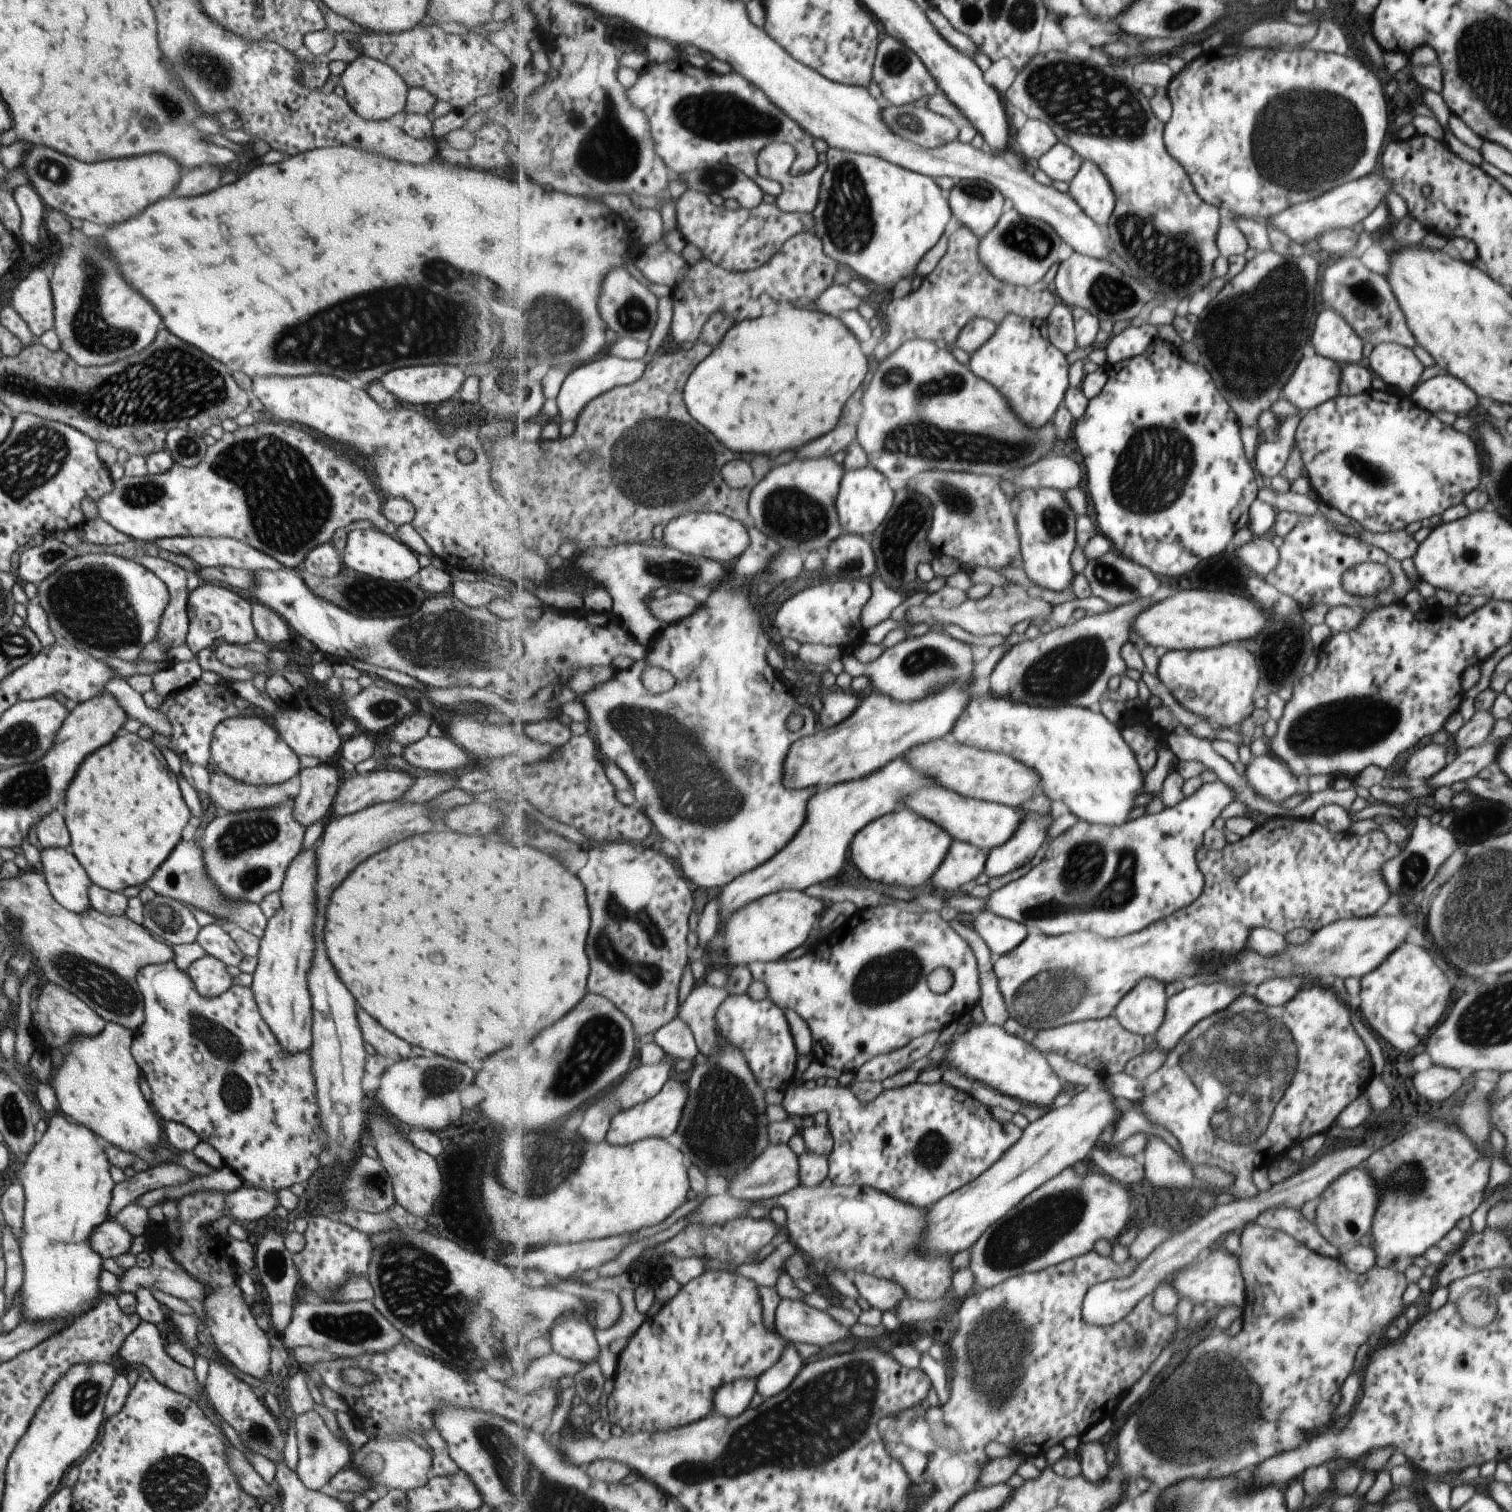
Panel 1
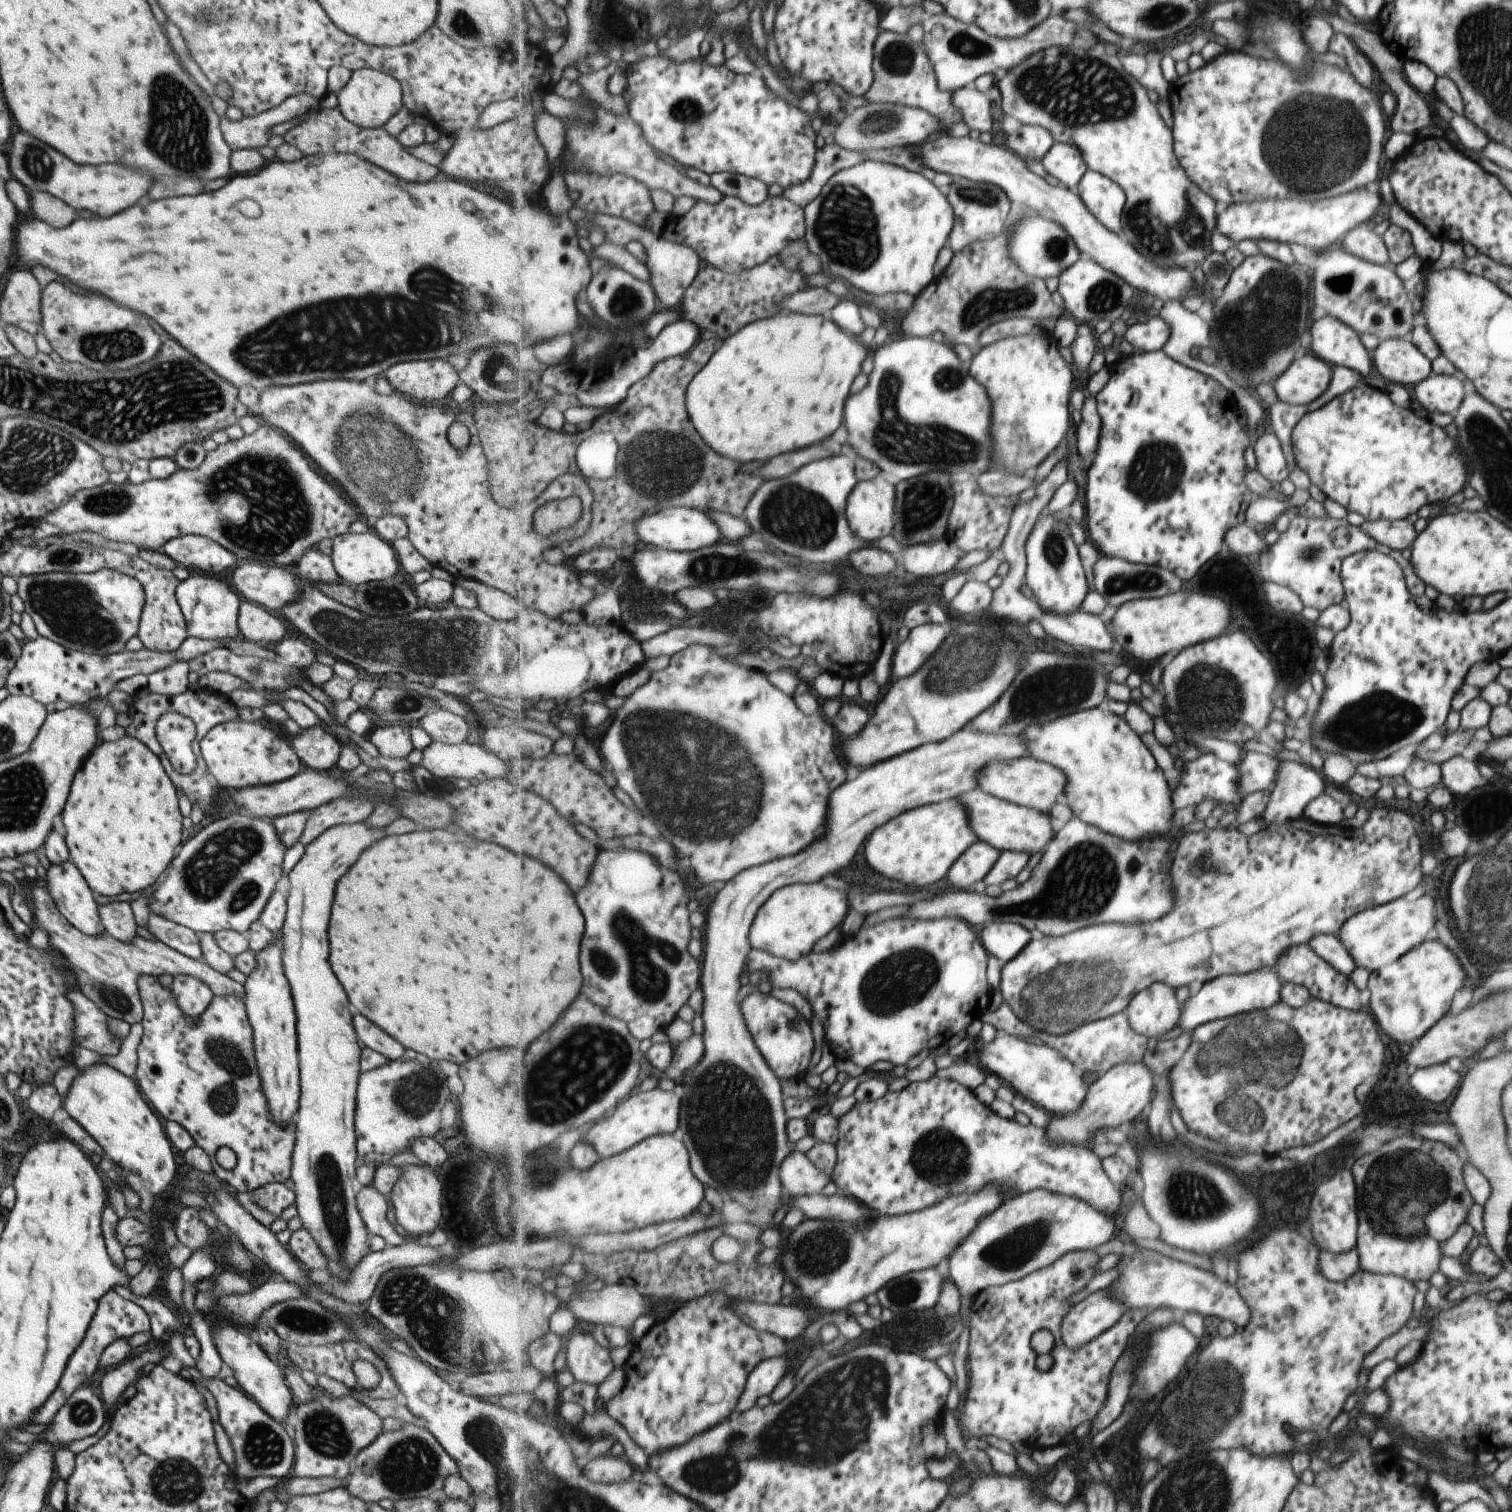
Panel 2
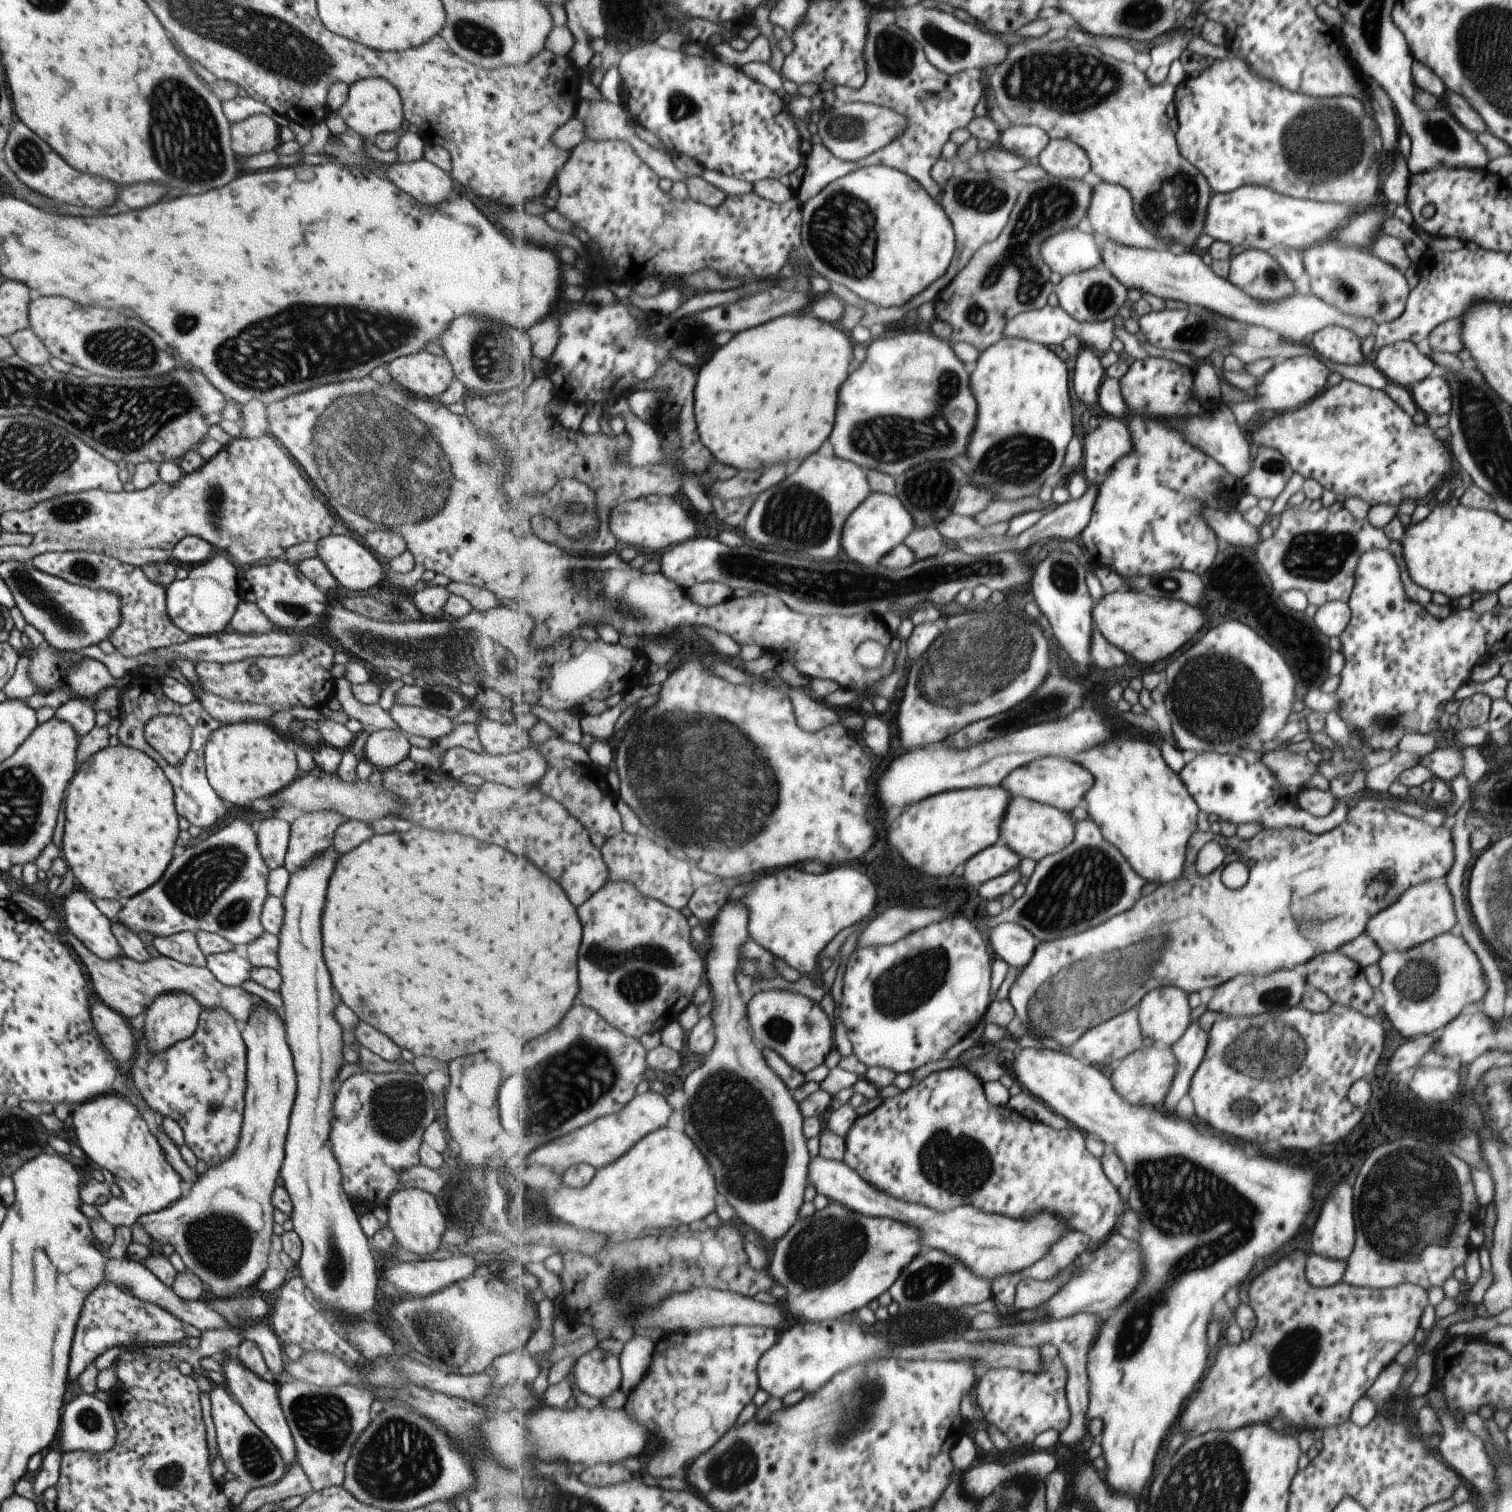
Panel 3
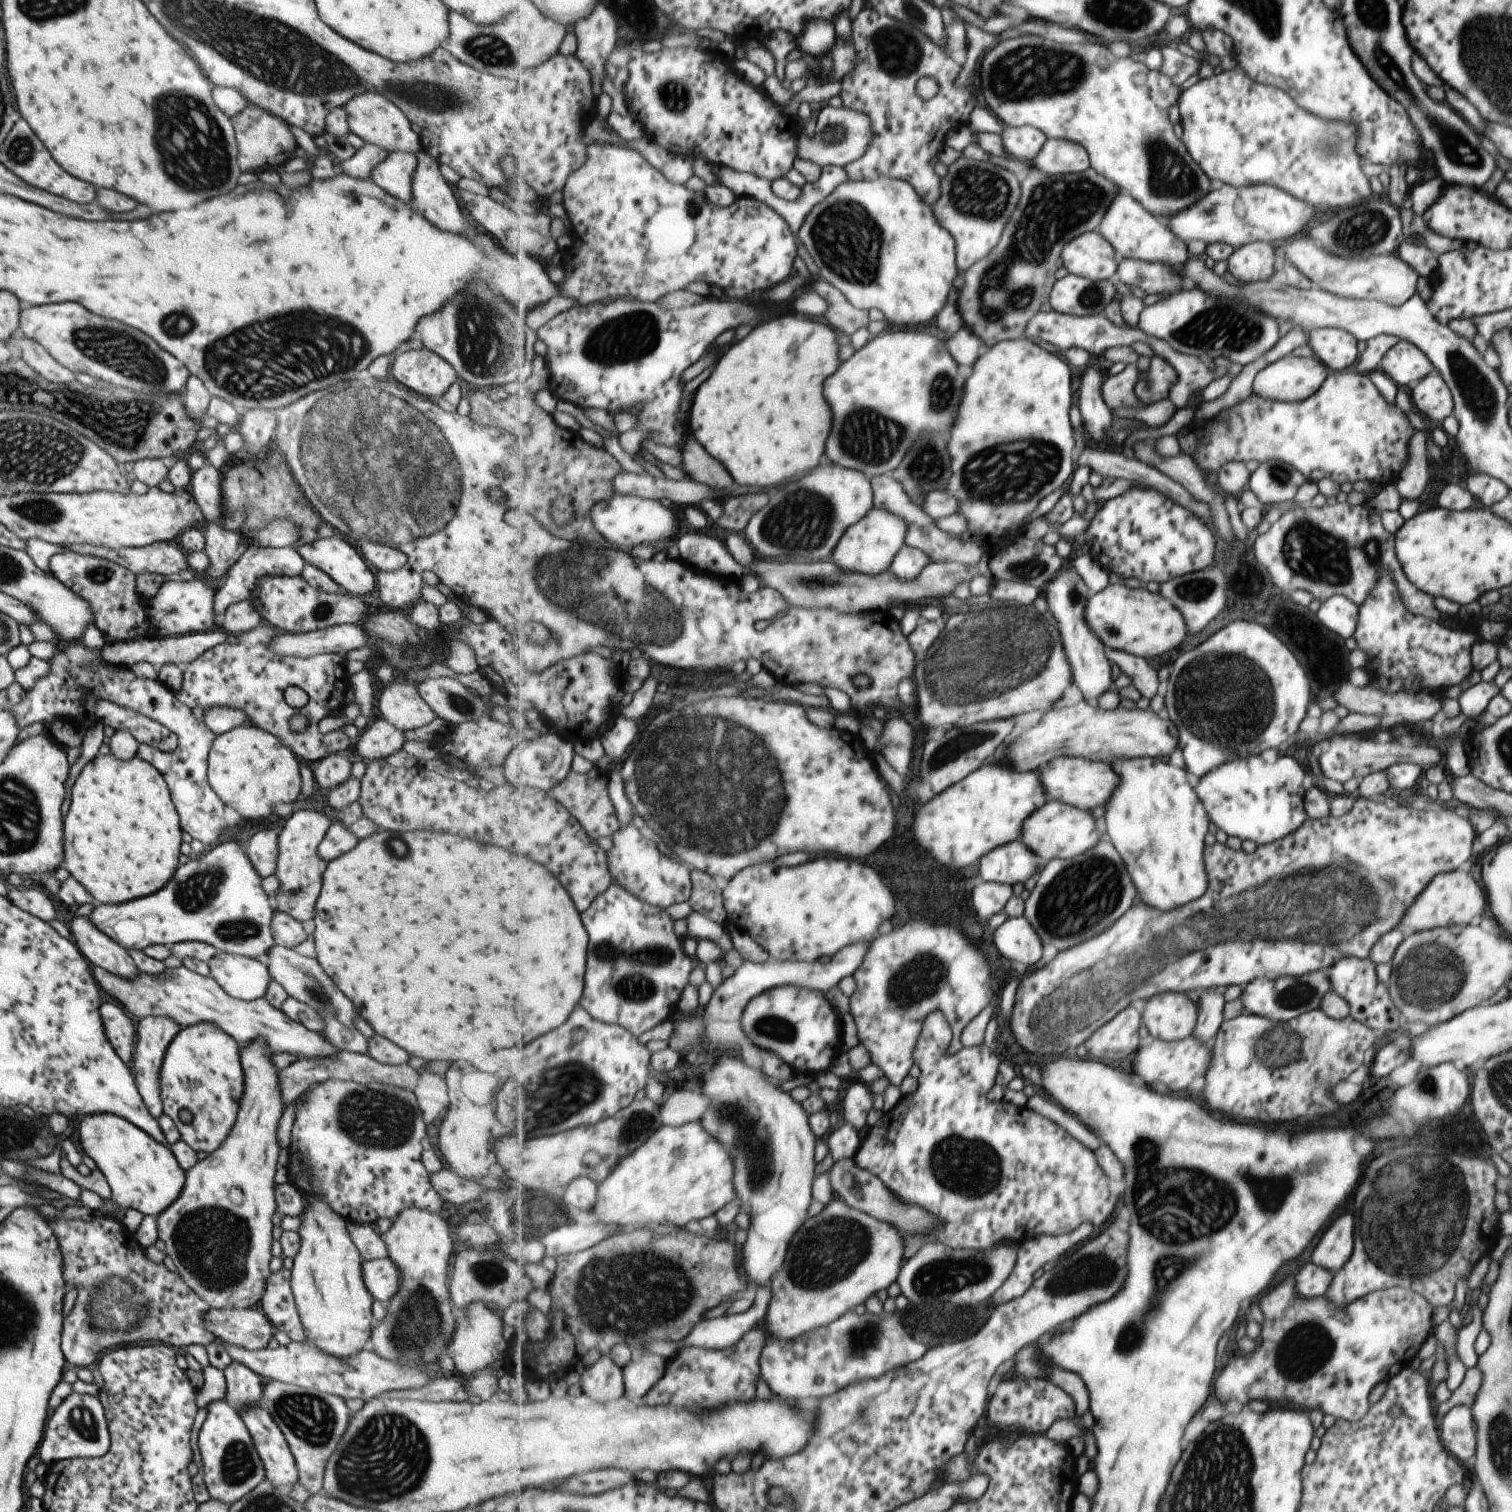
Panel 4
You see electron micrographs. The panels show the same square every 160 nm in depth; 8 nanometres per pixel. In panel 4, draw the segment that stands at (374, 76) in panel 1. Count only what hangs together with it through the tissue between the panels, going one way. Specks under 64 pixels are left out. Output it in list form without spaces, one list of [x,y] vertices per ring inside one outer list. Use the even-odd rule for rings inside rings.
[[[365,91],[349,99],[343,108],[347,116],[348,130],[359,136],[365,143],[380,146],[389,153],[391,151],[416,153],[421,150],[419,135],[413,132],[407,117],[386,95],[377,91]]]

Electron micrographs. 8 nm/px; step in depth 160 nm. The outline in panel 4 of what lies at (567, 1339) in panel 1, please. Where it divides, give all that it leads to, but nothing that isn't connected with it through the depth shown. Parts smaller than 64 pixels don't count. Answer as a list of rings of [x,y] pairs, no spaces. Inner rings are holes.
[[[602,1355],[590,1367],[585,1368],[579,1383],[590,1398],[607,1402],[619,1400],[626,1394],[624,1369],[609,1355]]]

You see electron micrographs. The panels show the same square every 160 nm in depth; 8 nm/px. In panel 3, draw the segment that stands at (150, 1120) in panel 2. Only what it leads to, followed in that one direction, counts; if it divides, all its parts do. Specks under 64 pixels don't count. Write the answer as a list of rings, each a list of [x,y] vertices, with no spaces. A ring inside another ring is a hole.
[[[105,1094],[76,1106],[67,1121],[72,1142],[83,1151],[84,1158],[109,1171],[120,1189],[120,1197],[107,1198],[104,1204],[97,1200],[91,1204],[113,1229],[131,1227],[137,1218],[166,1208],[181,1197],[181,1178],[166,1162],[157,1140],[141,1118],[142,1107],[137,1107],[140,1106],[131,1104],[124,1096]]]

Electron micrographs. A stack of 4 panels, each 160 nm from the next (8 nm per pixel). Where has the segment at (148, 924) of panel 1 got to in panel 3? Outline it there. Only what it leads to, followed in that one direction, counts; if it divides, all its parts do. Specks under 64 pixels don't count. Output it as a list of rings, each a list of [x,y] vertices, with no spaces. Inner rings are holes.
[[[179,932],[167,938],[157,937],[154,938],[152,945],[161,956],[197,968],[206,967],[205,958],[195,942],[193,932]]]

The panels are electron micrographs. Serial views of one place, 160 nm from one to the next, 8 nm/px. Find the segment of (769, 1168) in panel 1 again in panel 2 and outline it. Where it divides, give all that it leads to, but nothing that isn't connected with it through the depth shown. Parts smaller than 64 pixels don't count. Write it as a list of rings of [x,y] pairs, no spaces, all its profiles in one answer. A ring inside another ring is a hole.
[[[798,1151],[783,1161],[781,1176],[785,1192],[791,1195],[823,1193],[824,1188],[834,1182],[832,1176],[815,1166],[806,1153]]]

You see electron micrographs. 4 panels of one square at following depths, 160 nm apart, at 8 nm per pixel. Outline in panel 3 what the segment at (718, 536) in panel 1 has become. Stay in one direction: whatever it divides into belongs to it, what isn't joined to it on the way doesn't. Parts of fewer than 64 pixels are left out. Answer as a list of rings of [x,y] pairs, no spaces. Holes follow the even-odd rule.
[[[663,497],[656,503],[647,502],[646,498],[639,498],[632,502],[625,502],[617,506],[611,512],[609,526],[615,538],[619,540],[619,546],[631,546],[633,549],[655,548],[655,550],[674,548],[697,537],[699,524],[693,520],[691,508],[682,500],[671,497]]]

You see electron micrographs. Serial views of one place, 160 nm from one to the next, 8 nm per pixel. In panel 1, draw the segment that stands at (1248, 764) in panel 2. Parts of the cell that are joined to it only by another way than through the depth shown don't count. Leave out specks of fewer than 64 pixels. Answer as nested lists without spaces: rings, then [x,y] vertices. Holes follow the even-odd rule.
[[[1221,781],[1204,783],[1194,794],[1182,798],[1181,802],[1174,807],[1165,807],[1160,813],[1151,815],[1141,815],[1140,817],[1127,821],[1122,825],[1104,825],[1101,823],[1090,823],[1080,819],[1075,825],[1061,833],[1049,844],[1042,861],[1034,866],[1026,875],[1007,883],[1004,887],[996,890],[989,896],[985,909],[992,910],[995,914],[1005,918],[1020,922],[1027,926],[1029,932],[1043,933],[1052,937],[1066,935],[1069,933],[1090,931],[1095,932],[1105,938],[1123,938],[1127,934],[1135,934],[1146,929],[1149,925],[1170,917],[1179,909],[1185,908],[1193,902],[1202,892],[1202,885],[1205,880],[1197,865],[1197,850],[1201,847],[1201,834],[1211,826],[1211,822],[1219,816],[1219,812],[1234,800],[1234,795]]]

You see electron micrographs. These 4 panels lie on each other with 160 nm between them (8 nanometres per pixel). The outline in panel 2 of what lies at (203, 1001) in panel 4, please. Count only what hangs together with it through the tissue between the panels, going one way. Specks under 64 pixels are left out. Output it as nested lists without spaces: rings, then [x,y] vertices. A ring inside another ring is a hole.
[[[35,886],[30,893],[33,900],[33,925],[45,930],[51,948],[59,952],[65,960],[74,978],[75,988],[107,1017],[125,1021],[128,1025],[139,1024],[142,1019],[142,1002],[136,982],[143,975],[189,975],[207,983],[214,996],[231,994],[242,998],[244,995],[244,986],[240,983],[226,974],[214,971],[203,961],[179,954],[160,940],[148,940],[135,934],[132,941],[122,943],[110,937],[104,930],[95,936],[83,934],[61,916],[46,889]]]

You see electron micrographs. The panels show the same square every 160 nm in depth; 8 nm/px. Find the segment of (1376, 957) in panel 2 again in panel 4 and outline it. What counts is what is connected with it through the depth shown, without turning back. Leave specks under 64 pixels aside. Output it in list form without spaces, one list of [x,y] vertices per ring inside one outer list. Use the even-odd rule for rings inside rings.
[[[1446,872],[1438,874],[1422,890],[1419,897],[1405,912],[1401,926],[1410,926],[1414,933],[1428,931],[1437,927],[1465,925],[1477,916],[1485,906],[1485,894],[1475,884],[1475,880],[1465,872]]]

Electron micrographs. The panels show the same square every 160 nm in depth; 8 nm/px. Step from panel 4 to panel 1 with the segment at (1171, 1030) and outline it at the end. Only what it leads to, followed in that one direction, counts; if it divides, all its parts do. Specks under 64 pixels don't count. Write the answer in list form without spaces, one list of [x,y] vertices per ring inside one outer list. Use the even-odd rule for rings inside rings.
[[[1153,977],[1142,978],[1115,1007],[1119,1022],[1138,1035],[1157,1034],[1165,1022],[1169,1001],[1165,985]]]

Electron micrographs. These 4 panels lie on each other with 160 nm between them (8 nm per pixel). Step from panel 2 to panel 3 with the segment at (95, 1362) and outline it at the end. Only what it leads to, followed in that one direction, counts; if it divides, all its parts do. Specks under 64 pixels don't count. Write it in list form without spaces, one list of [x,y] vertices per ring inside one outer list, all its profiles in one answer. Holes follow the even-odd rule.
[[[107,1281],[101,1282],[98,1286],[93,1286],[87,1298],[83,1298],[83,1306],[75,1320],[67,1364],[68,1381],[74,1382],[95,1358],[115,1346],[125,1346],[127,1349],[127,1346],[140,1348],[146,1345],[177,1344],[180,1340],[187,1339],[184,1327],[185,1324],[177,1320],[169,1310],[163,1310],[153,1302],[143,1302],[134,1295],[121,1293]]]

